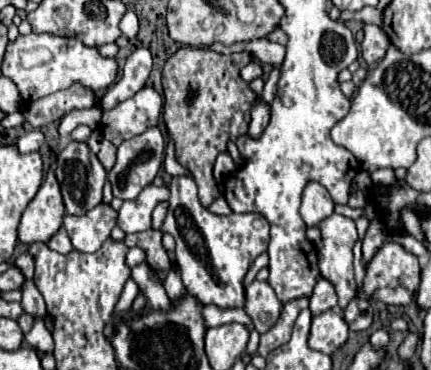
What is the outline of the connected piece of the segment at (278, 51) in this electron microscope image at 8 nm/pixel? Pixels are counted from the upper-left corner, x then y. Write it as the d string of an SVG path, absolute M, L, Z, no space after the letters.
M251 40L251 42L245 42L245 44L239 42L239 44L233 44L233 46L223 46L223 44L217 42L217 44L211 44L209 48L215 50L215 52L223 52L223 54L249 50L259 62L273 64L273 66L281 66L283 60L285 60L285 46L273 44L269 40Z

